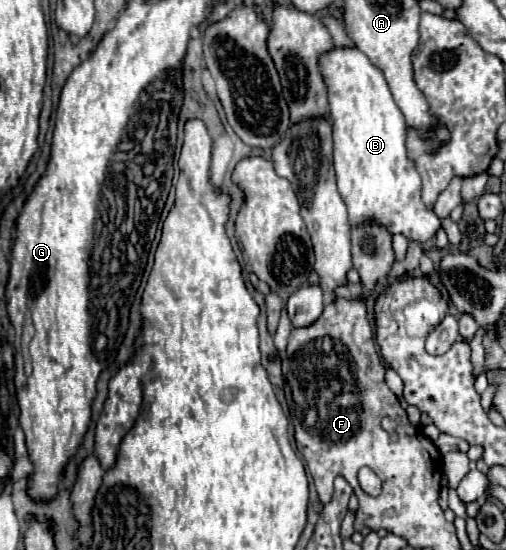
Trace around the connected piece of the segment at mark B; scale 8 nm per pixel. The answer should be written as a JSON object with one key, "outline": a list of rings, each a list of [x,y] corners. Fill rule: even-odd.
{"outline":[[[333,46],[331,52],[325,52],[319,58],[319,70],[323,72],[323,80],[327,84],[329,118],[333,120],[333,164],[337,174],[337,188],[349,210],[351,224],[377,218],[389,228],[391,234],[405,234],[415,242],[431,240],[443,226],[435,212],[427,210],[421,202],[421,178],[405,150],[405,118],[391,96],[383,72],[363,52],[359,52],[359,48],[349,46]]]}

